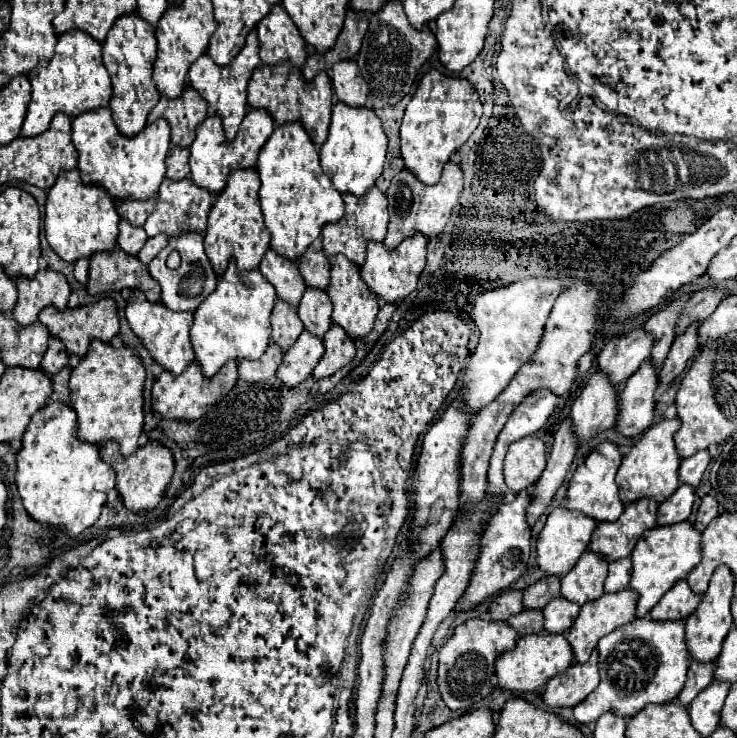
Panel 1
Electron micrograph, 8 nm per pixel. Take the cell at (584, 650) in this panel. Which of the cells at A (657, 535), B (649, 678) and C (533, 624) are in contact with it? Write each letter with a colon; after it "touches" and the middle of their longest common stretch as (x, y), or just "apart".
A: touches (633, 601)
B: touches (611, 632)
C: apart

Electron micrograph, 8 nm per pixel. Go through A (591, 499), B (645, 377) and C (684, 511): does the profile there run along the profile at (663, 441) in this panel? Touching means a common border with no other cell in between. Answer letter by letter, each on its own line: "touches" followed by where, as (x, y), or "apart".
A: touches (617, 485)
B: touches (642, 432)
C: touches (671, 495)

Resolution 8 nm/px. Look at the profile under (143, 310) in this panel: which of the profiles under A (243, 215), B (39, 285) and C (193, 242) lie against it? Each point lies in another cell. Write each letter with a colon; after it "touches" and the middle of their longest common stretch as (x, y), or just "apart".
A: apart
B: apart
C: touches (174, 310)

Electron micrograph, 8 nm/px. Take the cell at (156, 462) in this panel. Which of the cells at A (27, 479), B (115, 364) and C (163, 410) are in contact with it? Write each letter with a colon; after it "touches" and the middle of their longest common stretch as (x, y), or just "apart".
A: touches (108, 465)
B: touches (118, 448)
C: apart

